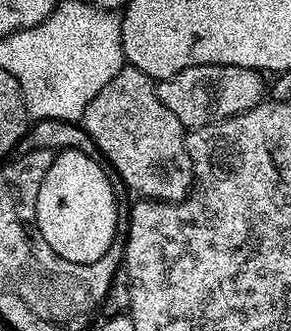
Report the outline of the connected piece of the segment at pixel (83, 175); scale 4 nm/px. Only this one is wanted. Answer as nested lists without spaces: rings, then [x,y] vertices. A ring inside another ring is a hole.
[[[67,148],[54,153],[54,160],[44,174],[37,194],[33,224],[43,235],[42,243],[54,250],[59,258],[75,263],[95,262],[113,243],[118,216],[107,171],[98,159],[87,157],[77,149]]]

